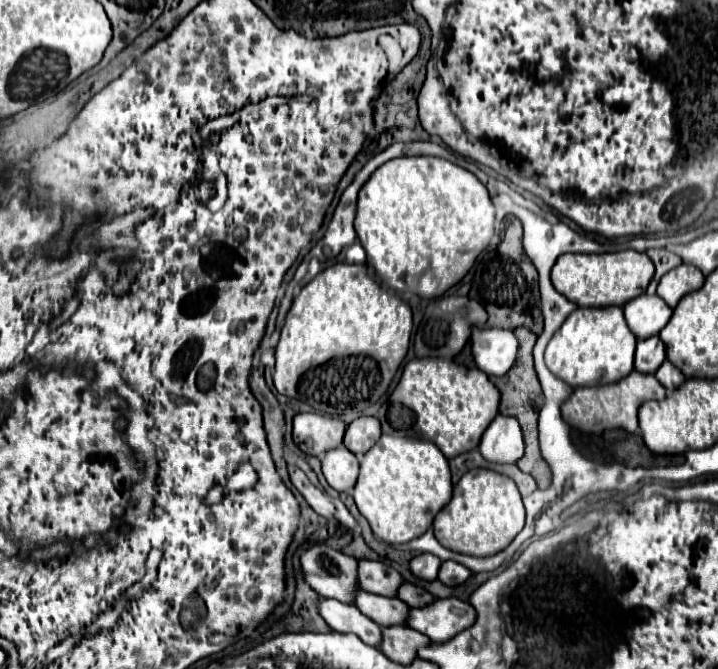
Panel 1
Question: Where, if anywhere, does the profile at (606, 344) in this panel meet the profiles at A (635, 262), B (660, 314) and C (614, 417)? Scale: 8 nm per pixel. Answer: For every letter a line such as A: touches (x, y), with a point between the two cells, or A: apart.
A: touches (600, 306)
B: touches (628, 324)
C: touches (606, 382)

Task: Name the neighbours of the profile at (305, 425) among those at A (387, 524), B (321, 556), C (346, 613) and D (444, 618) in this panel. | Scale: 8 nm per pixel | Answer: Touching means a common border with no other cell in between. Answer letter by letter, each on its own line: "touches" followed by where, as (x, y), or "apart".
A: apart
B: apart
C: apart
D: apart

